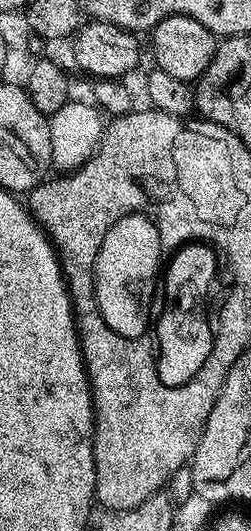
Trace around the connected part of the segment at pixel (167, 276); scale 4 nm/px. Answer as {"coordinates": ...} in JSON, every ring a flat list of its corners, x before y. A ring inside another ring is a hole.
{"coordinates":[[188,242,171,255,163,271,165,305,157,323,157,371,167,388,188,383,212,351,213,323,207,313,207,297,217,275,216,250,204,242]]}

